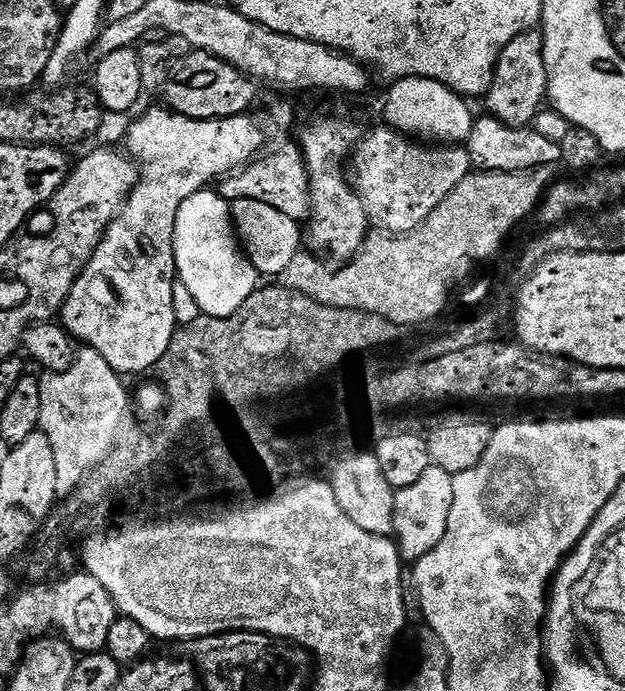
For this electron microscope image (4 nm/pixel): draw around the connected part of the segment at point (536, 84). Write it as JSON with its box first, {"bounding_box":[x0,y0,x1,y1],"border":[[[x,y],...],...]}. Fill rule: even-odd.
{"bounding_box":[486,30,548,128],"border":[[[540,30],[518,34],[502,50],[486,97],[487,111],[511,128],[527,128],[548,100],[548,75],[544,57],[544,33]]]}

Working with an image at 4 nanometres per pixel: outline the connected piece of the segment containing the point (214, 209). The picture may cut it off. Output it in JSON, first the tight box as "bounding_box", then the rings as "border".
{"bounding_box":[172,190,258,318],"border":[[[216,190],[190,194],[178,210],[172,239],[176,255],[179,283],[190,290],[201,313],[214,318],[226,318],[250,298],[258,287],[258,273],[244,255],[232,224],[232,205]]]}

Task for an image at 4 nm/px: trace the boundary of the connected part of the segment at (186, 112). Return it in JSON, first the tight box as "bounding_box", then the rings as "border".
{"bounding_box":[162,52,258,120],"border":[[[196,52],[190,67],[181,71],[162,89],[162,97],[165,100],[163,103],[179,116],[195,120],[221,120],[245,115],[251,109],[248,107],[256,100],[256,88],[258,89],[257,81],[249,80],[237,68],[222,62],[222,58]]]}

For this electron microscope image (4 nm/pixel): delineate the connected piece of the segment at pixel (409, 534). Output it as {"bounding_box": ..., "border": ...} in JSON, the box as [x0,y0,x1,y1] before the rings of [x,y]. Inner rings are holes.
{"bounding_box":[392,466,458,562],"border":[[[430,466],[414,486],[406,486],[396,492],[392,530],[394,543],[405,561],[415,562],[433,551],[448,532],[446,524],[450,522],[450,506],[454,506],[454,494],[458,485],[457,477],[446,470]]]}

